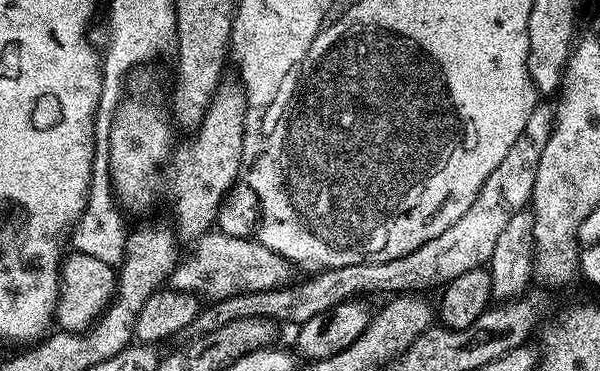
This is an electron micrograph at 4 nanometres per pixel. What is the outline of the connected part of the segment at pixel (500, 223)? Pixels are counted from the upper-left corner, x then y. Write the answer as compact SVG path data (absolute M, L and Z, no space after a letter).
M545 103L534 106L528 115L528 123L508 153L492 171L492 175L481 185L472 206L468 207L461 219L452 223L443 235L421 244L408 255L399 259L366 262L333 266L321 270L320 273L302 282L282 286L268 292L250 292L240 295L226 296L222 300L205 304L197 316L199 333L223 329L232 321L246 320L252 317L268 317L273 321L288 321L292 325L307 322L316 314L339 305L344 300L362 295L358 293L374 293L380 291L390 295L420 291L422 287L445 286L445 284L466 271L485 266L496 247L497 237L508 227L512 217L523 212L533 198L536 171L540 167L540 155L544 155L544 147L548 147L548 139L554 130L556 113Z

